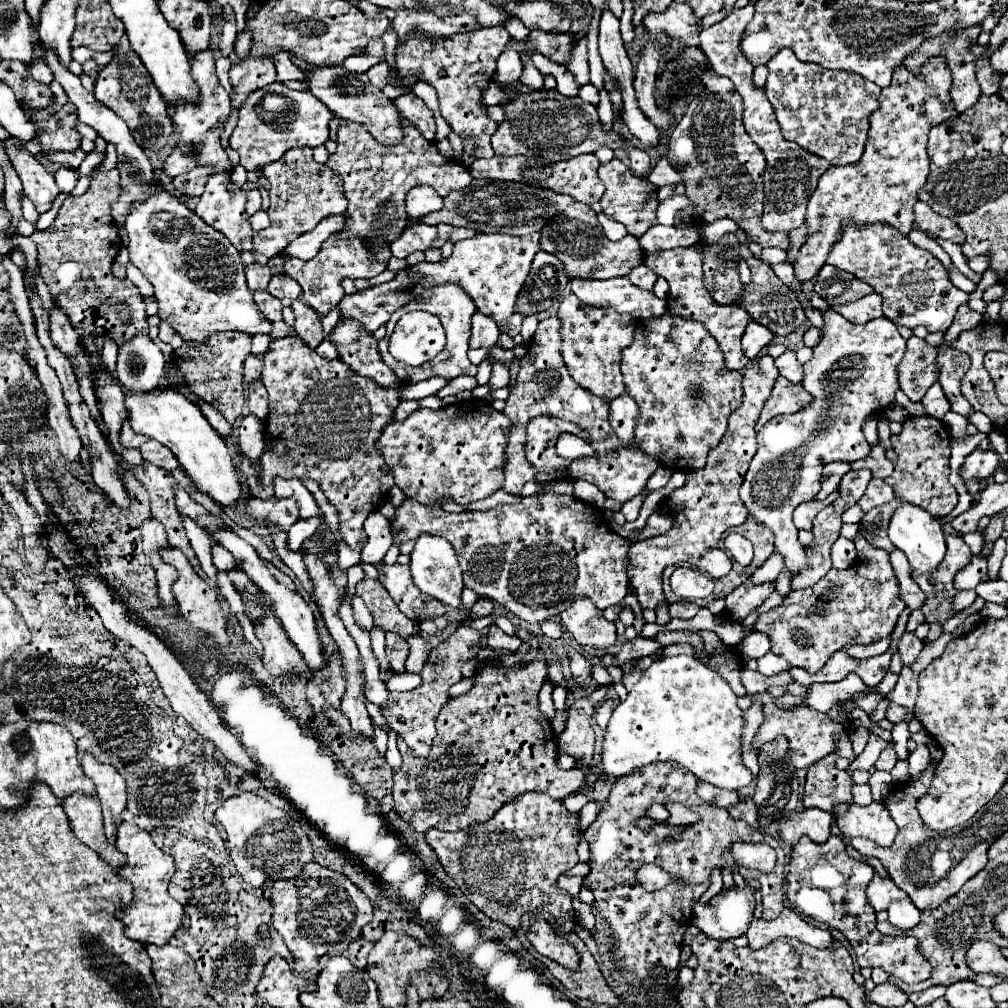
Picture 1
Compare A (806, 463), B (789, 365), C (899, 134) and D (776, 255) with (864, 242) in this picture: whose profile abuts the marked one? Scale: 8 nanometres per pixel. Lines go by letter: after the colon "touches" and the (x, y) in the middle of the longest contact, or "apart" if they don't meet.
A: touches (890, 319)
B: apart
C: touches (863, 226)
D: apart

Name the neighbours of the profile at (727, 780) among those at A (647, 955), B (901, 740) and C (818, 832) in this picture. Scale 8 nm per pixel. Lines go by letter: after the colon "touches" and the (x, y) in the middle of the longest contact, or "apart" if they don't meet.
A: touches (662, 761)
B: apart
C: apart

